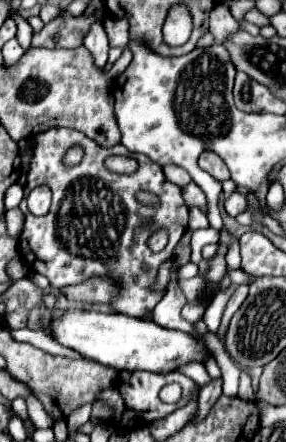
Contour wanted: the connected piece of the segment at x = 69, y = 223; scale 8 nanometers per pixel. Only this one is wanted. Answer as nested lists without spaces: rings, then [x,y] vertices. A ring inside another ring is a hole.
[[[49,129],[33,137],[33,157],[27,173],[25,195],[35,185],[49,185],[53,191],[53,203],[47,215],[33,215],[27,209],[27,203],[21,203],[25,215],[25,229],[19,237],[19,253],[33,273],[45,275],[51,287],[63,287],[87,279],[87,275],[111,275],[119,281],[119,297],[113,303],[113,309],[129,317],[147,319],[147,313],[161,301],[161,295],[155,295],[147,285],[157,275],[157,267],[173,255],[175,245],[187,227],[187,205],[181,197],[181,189],[165,181],[163,171],[157,163],[151,163],[149,157],[133,153],[139,161],[139,171],[133,175],[109,173],[103,167],[105,147],[99,147],[87,135],[75,129]],[[79,143],[85,149],[85,157],[79,165],[65,169],[61,163],[63,151]],[[139,191],[149,191],[159,197],[159,205],[145,205],[137,201]],[[143,217],[153,217],[159,229],[169,233],[169,247],[155,253],[147,247],[151,237],[149,231],[141,231]],[[147,265],[149,273],[141,267]]]

